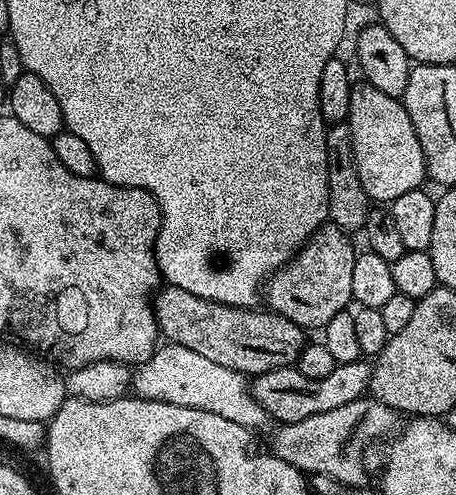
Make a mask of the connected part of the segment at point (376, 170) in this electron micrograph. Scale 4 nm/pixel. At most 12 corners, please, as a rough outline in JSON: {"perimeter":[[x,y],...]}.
{"perimeter":[[354,84],[347,124],[359,183],[388,203],[426,180],[398,98]]}

